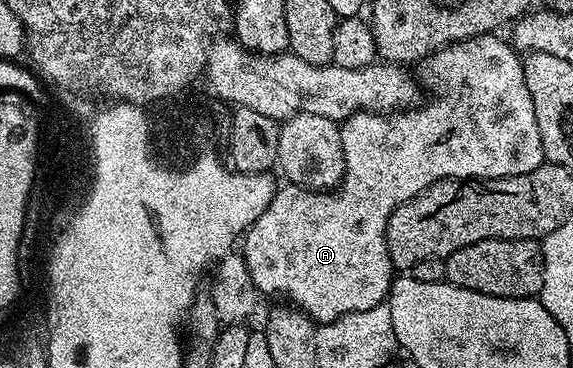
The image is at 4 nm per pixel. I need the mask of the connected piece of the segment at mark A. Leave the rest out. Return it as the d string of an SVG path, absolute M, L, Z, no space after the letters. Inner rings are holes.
M495 33L479 34L476 38L467 38L461 42L451 42L441 50L435 50L423 59L419 67L418 78L421 83L433 86L440 95L432 98L428 103L417 105L403 112L361 112L351 114L345 118L340 126L342 136L342 148L344 149L344 179L339 186L331 192L317 192L304 190L301 186L284 184L277 189L274 200L270 202L270 208L254 220L242 238L242 253L246 260L246 268L252 277L252 283L261 295L285 294L287 301L298 310L303 310L313 322L323 324L332 322L336 318L346 316L347 313L358 313L374 308L383 303L388 297L388 289L392 286L394 267L388 249L386 248L386 224L394 212L406 200L414 195L422 193L430 184L434 184L440 178L458 178L461 180L491 180L494 178L509 178L510 176L522 176L526 172L534 172L534 168L543 166L546 159L542 148L542 136L538 136L538 120L534 120L534 100L530 100L530 88L526 88L526 76L524 75L524 63L521 55L514 49L511 41L504 42Z

